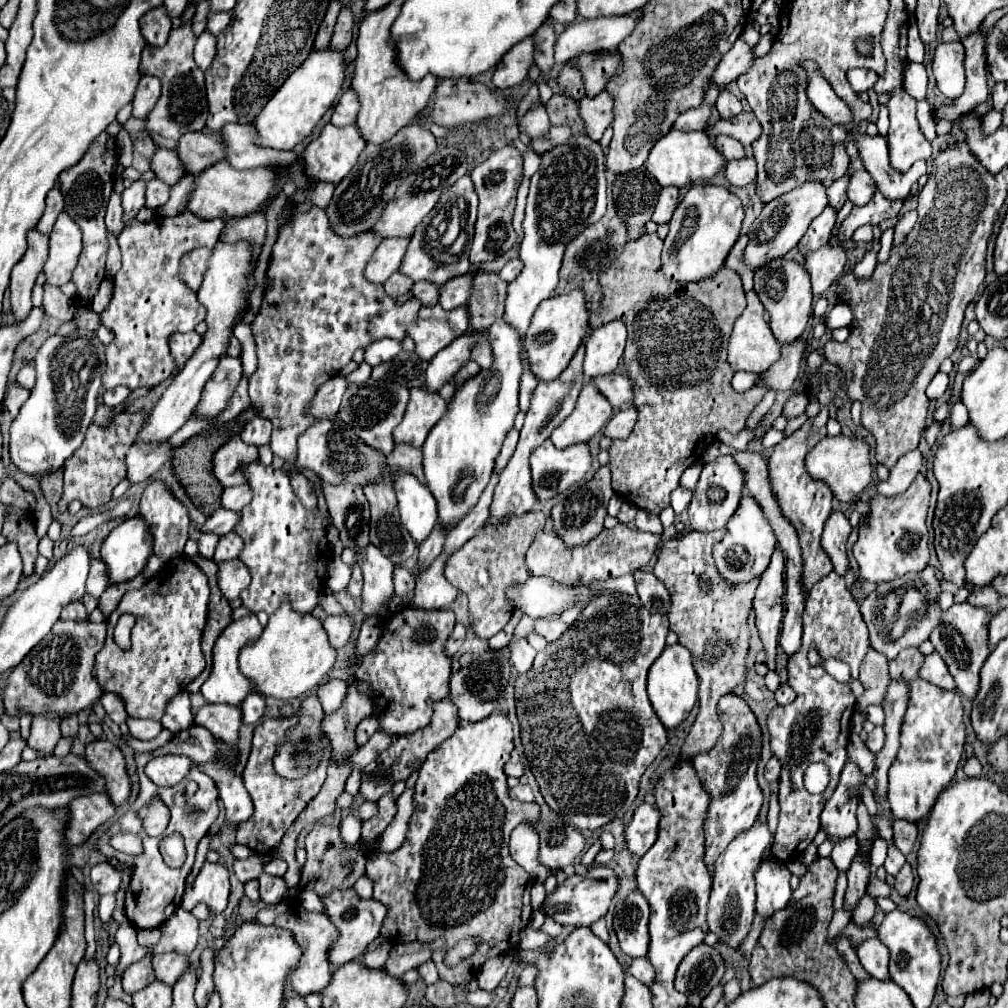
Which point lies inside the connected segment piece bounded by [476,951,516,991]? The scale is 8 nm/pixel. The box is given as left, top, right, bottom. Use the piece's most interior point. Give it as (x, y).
(489, 977)

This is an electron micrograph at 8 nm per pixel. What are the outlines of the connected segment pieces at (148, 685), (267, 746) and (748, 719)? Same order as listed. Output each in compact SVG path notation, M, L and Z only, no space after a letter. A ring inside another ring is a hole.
M184 555L172 559L142 589L128 591L118 609L108 617L108 637L94 663L94 679L102 693L118 695L130 717L146 717L160 721L166 703L182 693L204 669L200 637L208 613L208 581L206 575ZM122 613L136 615L132 629L132 649L124 651L114 643L114 625Z
M296 715L286 717L286 719L264 719L254 729L252 751L250 751L248 763L242 773L244 785L254 803L254 815L250 819L246 819L244 823L236 825L236 841L242 845L248 845L256 853L272 853L272 849L280 843L282 835L286 833L286 829L296 821L296 817L302 813L302 809L306 809L308 801L318 795L318 789L326 779L326 767L328 767L328 757L330 757L328 737L322 737L322 761L312 775L306 775L296 781L286 781L274 773L272 757L274 757L274 751L278 749L278 741L286 735L286 729L290 729L296 721L298 721Z
M728 693L718 701L718 715L722 721L722 735L718 747L712 747L706 753L694 757L692 765L702 781L706 793L710 795L708 813L704 819L704 835L706 835L706 853L704 863L710 869L718 855L726 849L726 845L740 835L742 831L750 829L756 823L756 817L762 807L762 791L756 783L756 765L760 759L762 737L760 727L746 705L744 699Z

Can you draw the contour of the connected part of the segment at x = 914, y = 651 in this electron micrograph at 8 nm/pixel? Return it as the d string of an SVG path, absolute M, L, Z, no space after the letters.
M910 647L900 651L898 656L888 663L891 680L906 681L908 695L910 695L908 709L902 723L900 751L888 771L888 779L890 779L888 801L892 807L892 815L896 819L906 819L912 823L924 819L930 813L940 791L952 783L962 757L962 747L966 741L966 727L962 719L964 711L962 711L960 695L956 691L938 689L922 681L919 678L919 670L924 659L918 647Z

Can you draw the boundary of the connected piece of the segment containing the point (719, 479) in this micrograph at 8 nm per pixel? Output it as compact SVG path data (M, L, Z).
M730 455L726 457L718 457L712 463L706 463L692 503L688 505L688 519L690 519L690 527L694 531L714 531L714 529L724 529L726 523L730 521L730 517L734 515L740 497L742 497L742 471L738 471L738 465L734 465L734 459L730 459Z

